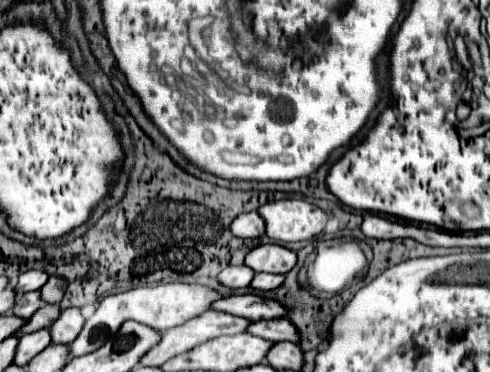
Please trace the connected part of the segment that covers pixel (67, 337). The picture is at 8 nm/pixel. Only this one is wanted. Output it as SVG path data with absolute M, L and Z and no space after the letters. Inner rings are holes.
M79 308L63 310L59 320L55 320L53 326L51 326L53 342L55 344L71 344L79 336L79 330L83 328L83 322L85 322L85 318L81 316Z

